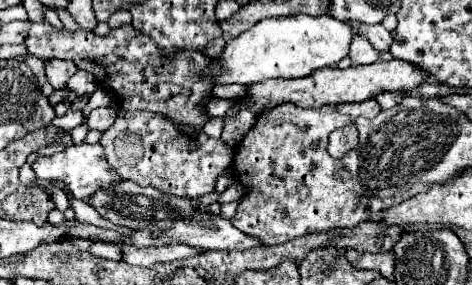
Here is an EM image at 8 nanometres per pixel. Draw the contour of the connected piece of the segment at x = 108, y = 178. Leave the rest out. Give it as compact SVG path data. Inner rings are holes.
M79 143L79 145L69 145L65 151L49 155L49 157L39 157L33 163L33 171L37 175L37 179L61 179L69 185L71 195L75 195L77 199L87 199L89 195L97 193L97 189L109 189L111 185L119 183L121 177L119 173L105 161L105 151L103 147L97 145L89 145L89 143Z

